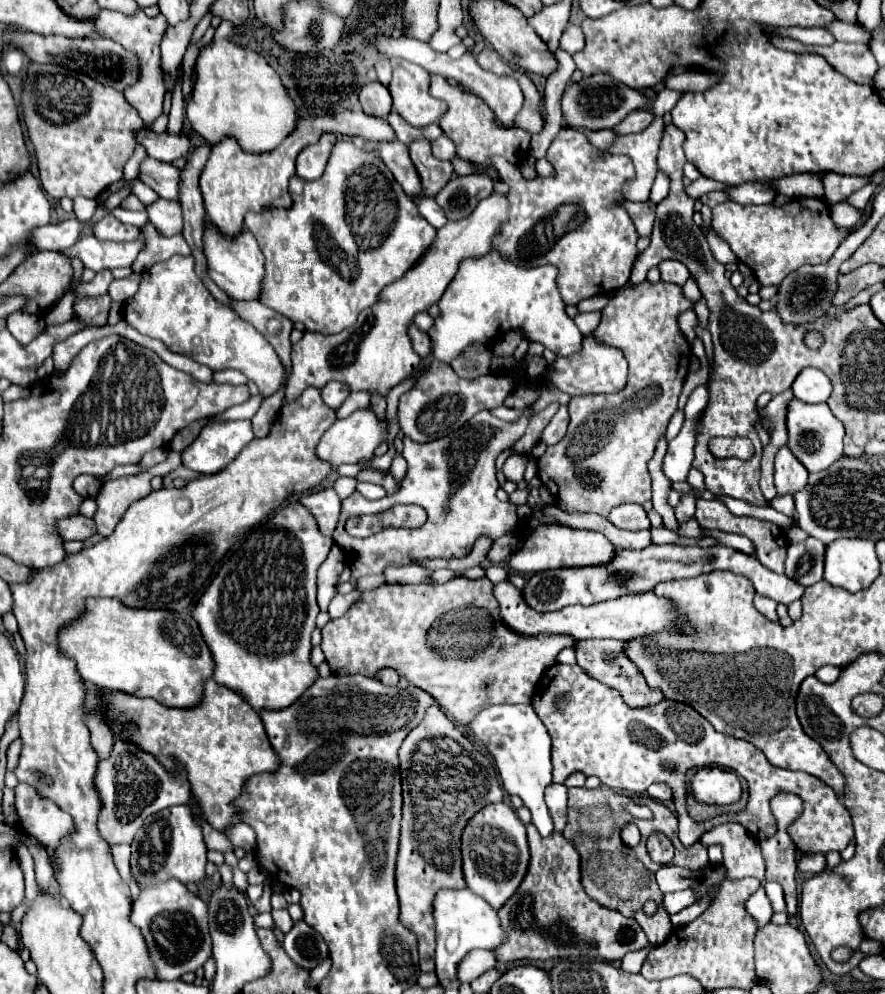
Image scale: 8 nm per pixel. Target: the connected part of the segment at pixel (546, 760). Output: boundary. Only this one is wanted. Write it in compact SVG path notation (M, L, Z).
M500 704L484 708L468 728L478 742L486 746L494 764L500 772L502 786L508 794L516 794L524 800L524 806L532 812L532 824L538 828L540 836L554 832L552 818L544 804L544 788L552 784L552 764L550 764L550 736L538 714L528 704Z

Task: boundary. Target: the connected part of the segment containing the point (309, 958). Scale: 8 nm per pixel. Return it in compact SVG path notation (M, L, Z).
M306 922L294 924L294 928L284 936L284 950L286 954L302 968L316 968L324 956L328 956L328 948L324 938L310 928Z

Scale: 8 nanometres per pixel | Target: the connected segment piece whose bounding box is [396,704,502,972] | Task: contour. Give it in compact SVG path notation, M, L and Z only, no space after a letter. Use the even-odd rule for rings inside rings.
M430 706L426 710L424 720L406 736L400 752L400 776L402 776L402 830L400 830L400 846L396 858L396 892L400 900L400 922L418 936L420 946L420 968L422 972L434 972L434 920L432 920L432 896L438 888L464 888L462 868L460 868L460 832L464 824L472 818L474 812L484 808L484 804L500 802L502 788L496 780L496 770L488 756L484 756L476 746L466 738L464 730L446 718L440 706ZM434 738L452 738L468 752L432 752L432 758L424 758L420 752L422 740Z

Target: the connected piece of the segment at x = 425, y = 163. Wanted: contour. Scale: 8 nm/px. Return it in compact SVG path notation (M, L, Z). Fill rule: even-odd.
M416 140L410 146L410 158L418 170L422 192L426 196L436 196L450 180L452 176L452 164L436 160L430 154L430 142L428 140Z

